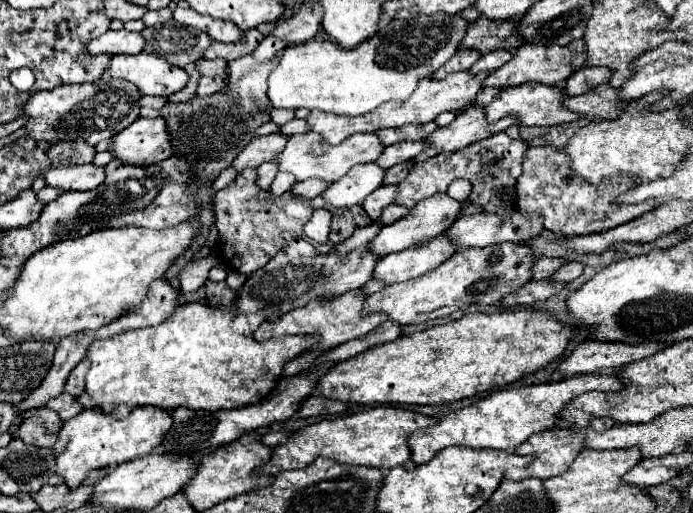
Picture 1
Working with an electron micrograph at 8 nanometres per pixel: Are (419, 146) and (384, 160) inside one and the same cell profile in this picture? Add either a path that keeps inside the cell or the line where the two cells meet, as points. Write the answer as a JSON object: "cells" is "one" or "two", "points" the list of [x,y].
{"cells":"one","points":[[401,154]]}

